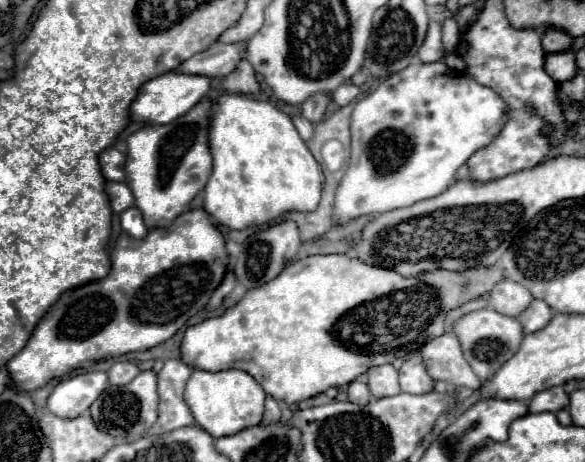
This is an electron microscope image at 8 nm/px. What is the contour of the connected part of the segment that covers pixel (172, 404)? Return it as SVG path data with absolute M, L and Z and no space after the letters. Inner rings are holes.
M165 360L163 370L157 374L159 388L159 420L149 434L171 432L175 428L195 424L189 408L183 402L185 382L191 374L191 366L181 360Z

